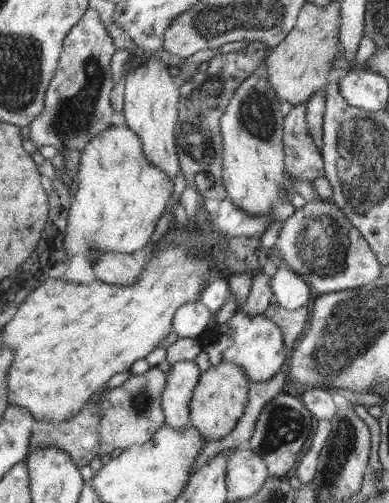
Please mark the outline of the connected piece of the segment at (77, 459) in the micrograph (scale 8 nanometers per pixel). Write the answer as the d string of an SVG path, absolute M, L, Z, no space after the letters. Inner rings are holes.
M88 402L79 414L67 420L61 422L55 422L53 419L34 421L28 454L35 449L57 447L64 450L79 468L87 466L95 456L100 454L100 420L99 403Z

